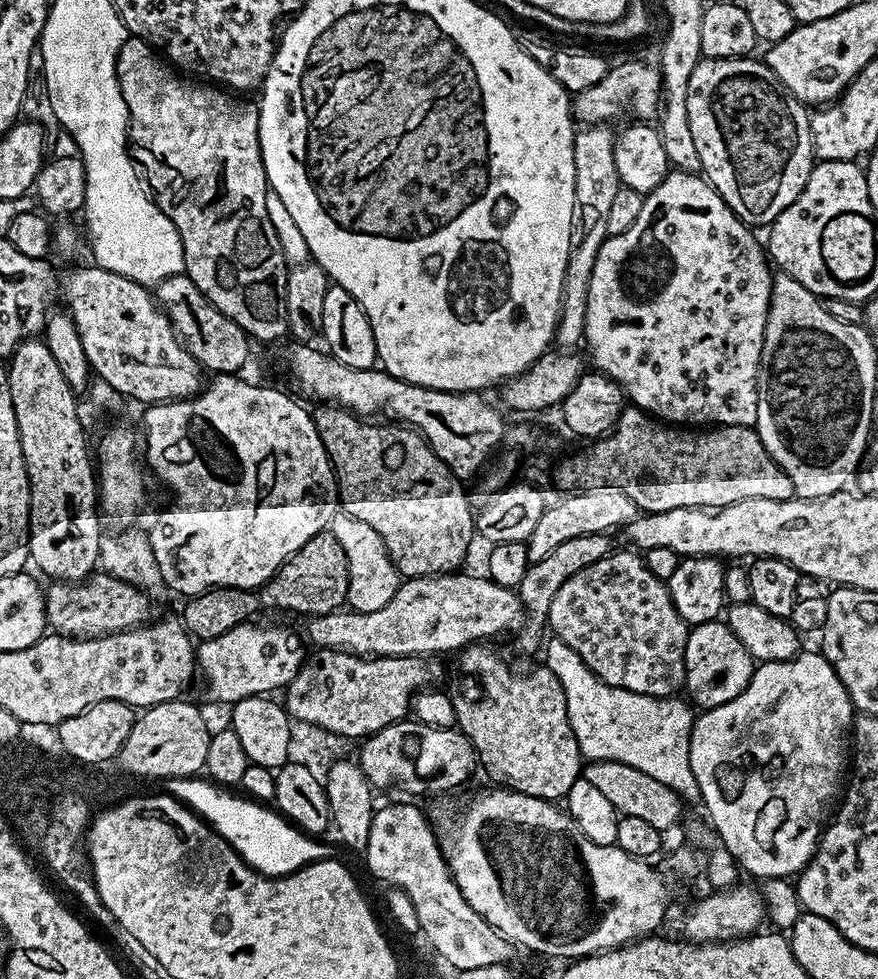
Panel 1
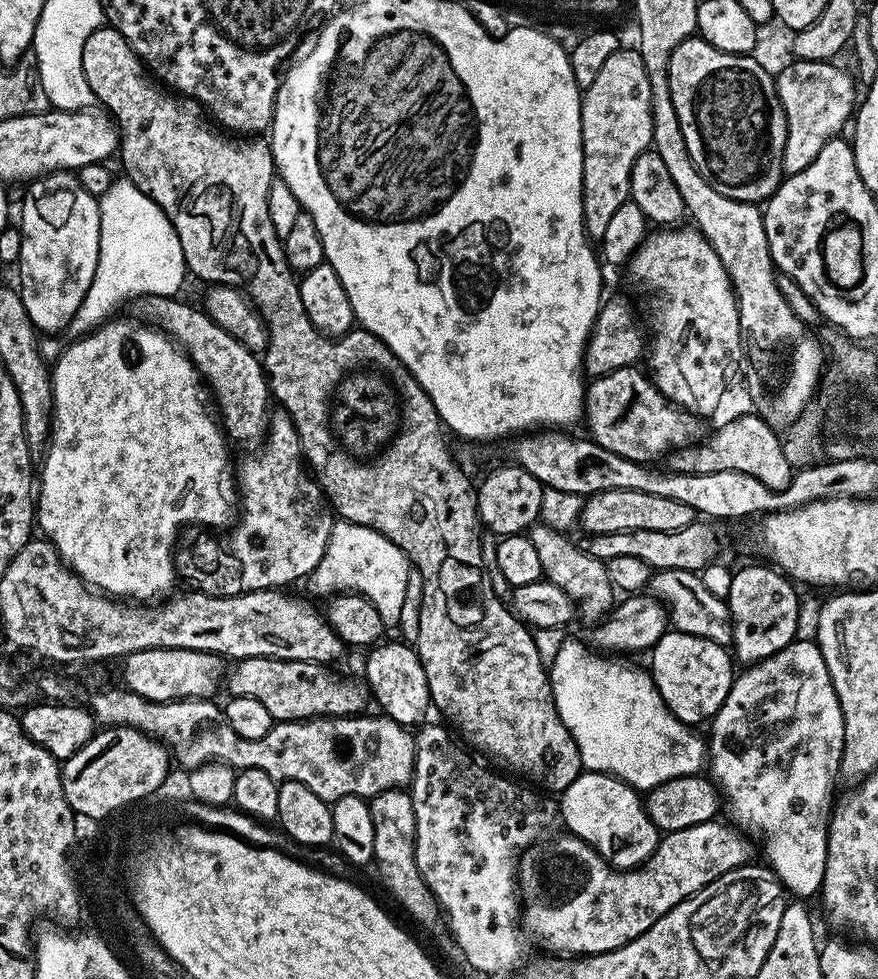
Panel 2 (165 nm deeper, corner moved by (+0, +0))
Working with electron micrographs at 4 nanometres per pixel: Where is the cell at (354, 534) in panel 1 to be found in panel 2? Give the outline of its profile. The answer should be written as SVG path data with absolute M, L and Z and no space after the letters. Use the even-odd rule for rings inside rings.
M337 519L330 530L322 562L318 562L312 575L307 577L306 585L314 595L324 598L339 593L364 596L378 610L384 625L392 626L403 614L404 603L408 600L408 572L410 565L406 554L397 544L390 542L390 538L378 534L378 530Z

